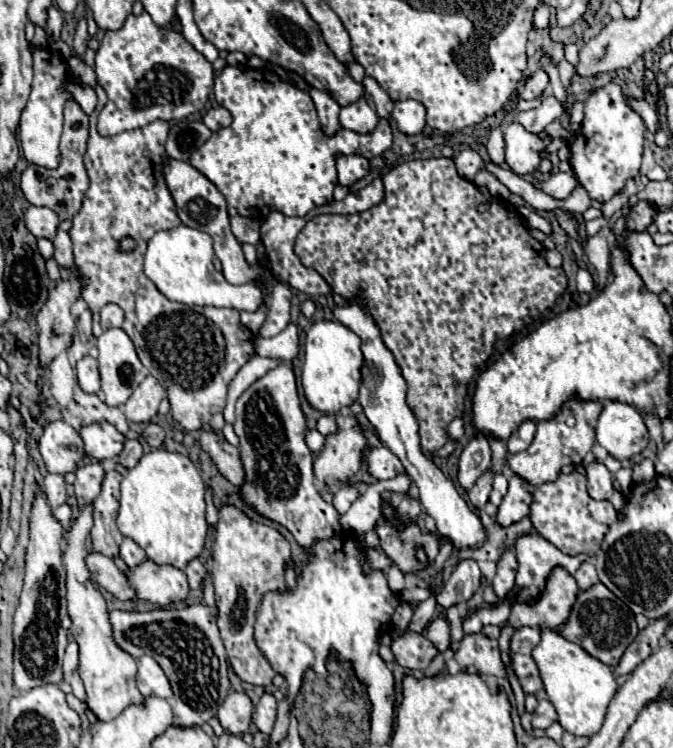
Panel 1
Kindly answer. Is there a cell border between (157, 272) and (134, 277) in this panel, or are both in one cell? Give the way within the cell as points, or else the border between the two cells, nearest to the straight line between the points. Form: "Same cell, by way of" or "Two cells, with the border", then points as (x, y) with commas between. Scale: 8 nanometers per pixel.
Two cells, with the border (156, 233), (148, 236), (149, 242), (143, 265), (144, 274), (168, 300), (182, 304)

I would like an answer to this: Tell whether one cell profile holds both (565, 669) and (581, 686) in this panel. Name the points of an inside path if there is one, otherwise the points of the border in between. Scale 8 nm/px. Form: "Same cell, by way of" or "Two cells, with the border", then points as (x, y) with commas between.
Same cell, by way of (572, 677)

